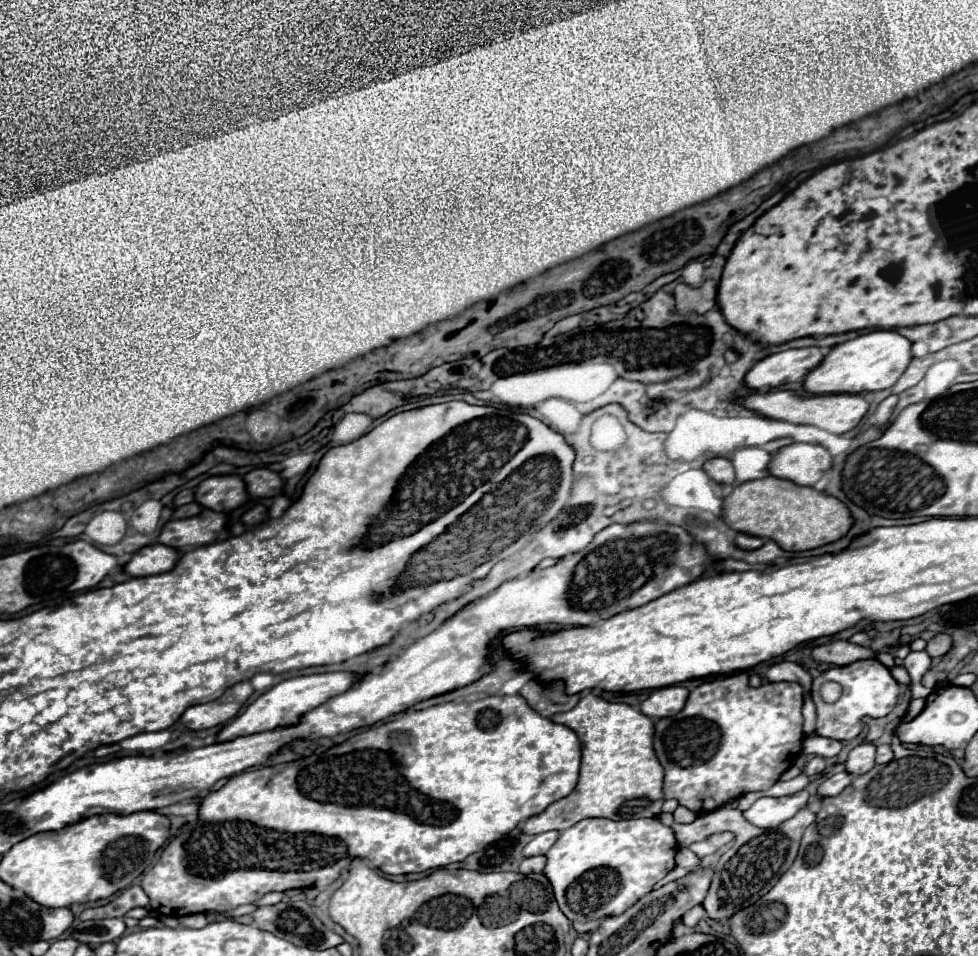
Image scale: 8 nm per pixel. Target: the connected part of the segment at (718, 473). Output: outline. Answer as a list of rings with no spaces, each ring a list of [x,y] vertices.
[[[713,457],[703,463],[703,471],[717,483],[731,485],[735,481],[735,469],[727,457]]]

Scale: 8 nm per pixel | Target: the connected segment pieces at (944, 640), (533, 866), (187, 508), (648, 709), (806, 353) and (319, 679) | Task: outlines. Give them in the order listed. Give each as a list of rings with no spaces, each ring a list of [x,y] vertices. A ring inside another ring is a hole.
[[[935,635],[927,643],[927,653],[933,655],[933,657],[943,657],[951,651],[951,647],[953,647],[953,637],[951,635]]]
[[[545,855],[525,857],[525,859],[521,861],[519,871],[521,871],[521,873],[541,873],[541,871],[543,871],[543,867],[545,867],[545,861],[547,861],[547,857],[545,857]]]
[[[187,503],[187,505],[181,505],[173,511],[173,517],[175,519],[187,519],[187,517],[193,517],[201,511],[201,505],[199,503]]]
[[[669,685],[663,689],[653,691],[643,703],[641,703],[641,711],[653,719],[661,719],[661,717],[673,717],[675,713],[679,713],[679,709],[683,709],[685,701],[689,697],[687,687],[683,685]]]
[[[803,347],[803,349],[789,349],[765,357],[759,361],[751,373],[747,373],[749,389],[775,389],[793,381],[805,379],[809,371],[821,365],[825,357],[825,349],[821,347]]]
[[[335,671],[335,673],[317,673],[317,675],[305,675],[305,677],[291,677],[281,681],[279,685],[271,687],[267,693],[263,693],[257,701],[253,701],[243,713],[239,713],[231,723],[223,727],[217,741],[231,741],[235,737],[247,735],[247,733],[261,733],[263,729],[275,729],[275,725],[291,725],[291,721],[297,721],[299,715],[305,711],[315,709],[315,705],[321,705],[323,701],[331,699],[333,695],[345,693],[359,681],[357,673],[349,671]]]

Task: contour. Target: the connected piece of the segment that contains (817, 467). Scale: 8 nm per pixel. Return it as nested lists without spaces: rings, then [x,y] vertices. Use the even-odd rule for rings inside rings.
[[[791,443],[773,453],[769,461],[769,475],[793,481],[797,485],[813,487],[825,471],[831,469],[831,455],[821,445]]]

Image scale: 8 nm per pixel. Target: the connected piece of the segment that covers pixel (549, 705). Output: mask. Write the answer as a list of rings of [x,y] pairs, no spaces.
[[[537,677],[527,681],[519,691],[527,699],[527,703],[543,717],[553,717],[555,713],[569,711],[577,705],[581,695],[567,695],[565,681],[549,681],[543,683]]]

